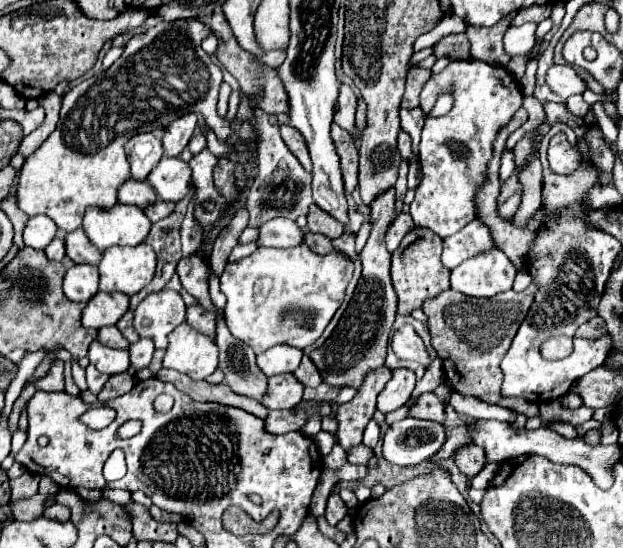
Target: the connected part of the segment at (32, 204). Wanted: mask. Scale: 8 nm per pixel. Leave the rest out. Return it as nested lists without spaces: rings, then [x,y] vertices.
[[[199,18],[161,22],[145,34],[129,38],[121,58],[111,64],[111,68],[73,86],[63,96],[61,118],[55,132],[25,160],[21,168],[21,180],[17,186],[19,208],[29,216],[49,216],[63,232],[69,234],[71,230],[81,228],[81,220],[87,208],[111,208],[117,204],[117,190],[129,178],[125,144],[135,134],[153,132],[155,128],[163,128],[187,112],[195,112],[205,118],[207,126],[215,130],[219,140],[227,140],[227,136],[231,134],[229,122],[225,122],[215,110],[223,76],[219,66],[215,66],[211,56],[201,48],[203,38],[207,38],[209,34],[211,28],[199,22]]]

